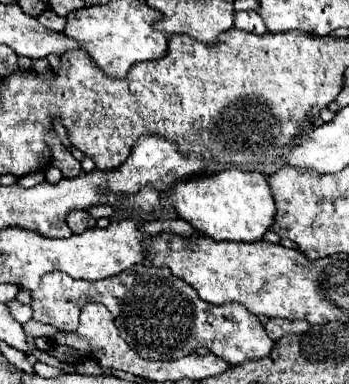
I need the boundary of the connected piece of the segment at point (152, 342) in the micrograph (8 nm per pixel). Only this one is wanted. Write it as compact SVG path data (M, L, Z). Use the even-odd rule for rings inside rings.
M137 265L129 267L129 271L121 271L121 275L101 279L99 283L79 281L65 273L49 273L41 281L41 287L31 295L33 319L49 323L59 331L77 329L83 305L103 303L111 311L121 337L143 359L179 359L193 353L197 347L207 347L229 365L241 365L249 359L267 357L275 347L275 341L267 337L257 315L249 313L245 305L207 303L191 285L177 279L167 267Z

